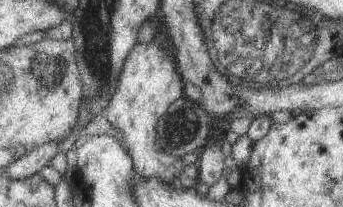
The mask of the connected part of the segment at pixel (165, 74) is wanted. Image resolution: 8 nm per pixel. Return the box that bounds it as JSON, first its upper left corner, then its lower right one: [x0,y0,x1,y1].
[106,38,186,186]

